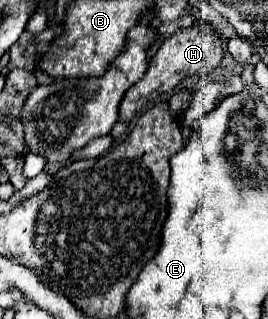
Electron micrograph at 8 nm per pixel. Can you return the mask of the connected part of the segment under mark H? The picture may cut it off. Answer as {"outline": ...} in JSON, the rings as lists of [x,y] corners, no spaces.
{"outline":[[[202,21],[202,23],[196,23],[192,29],[178,29],[154,53],[154,57],[150,59],[150,67],[148,67],[146,75],[126,91],[126,95],[124,95],[122,103],[120,103],[120,111],[118,111],[120,117],[118,119],[124,121],[124,123],[130,123],[130,119],[146,103],[150,103],[152,99],[156,99],[156,97],[172,91],[186,75],[208,75],[210,71],[214,71],[220,65],[222,57],[224,57],[224,51],[216,43],[216,33],[212,31],[210,23]]]}

